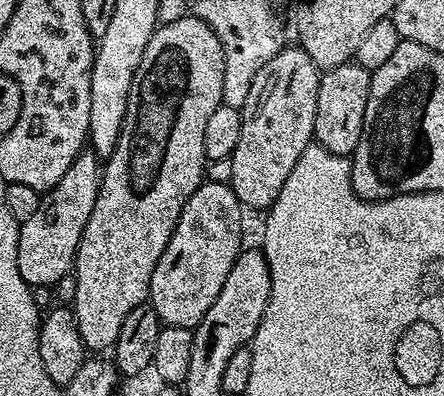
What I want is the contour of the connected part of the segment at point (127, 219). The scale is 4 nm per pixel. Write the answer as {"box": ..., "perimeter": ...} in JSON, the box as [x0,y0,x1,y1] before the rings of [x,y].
{"box":[70,16,223,351],"perimeter":[[[193,16],[157,25],[156,31],[152,33],[150,44],[146,44],[146,52],[142,52],[142,64],[138,64],[138,72],[134,72],[134,80],[130,84],[126,116],[122,124],[122,132],[118,136],[118,148],[114,148],[112,155],[103,163],[98,200],[94,200],[94,212],[90,212],[90,220],[86,220],[86,228],[82,232],[82,240],[78,244],[74,263],[78,288],[70,291],[70,298],[72,298],[70,309],[73,316],[76,317],[78,332],[89,351],[111,351],[115,347],[118,332],[122,328],[126,316],[130,316],[130,312],[134,312],[134,308],[145,305],[149,301],[148,289],[150,288],[150,280],[154,276],[154,268],[158,264],[158,260],[162,260],[162,252],[166,252],[166,244],[170,244],[170,236],[178,224],[178,216],[182,216],[182,208],[186,208],[186,200],[198,189],[205,177],[206,159],[202,136],[206,132],[206,124],[214,113],[214,108],[218,108],[222,104],[223,66],[223,48],[222,44],[219,43],[218,36],[203,20]]]}

